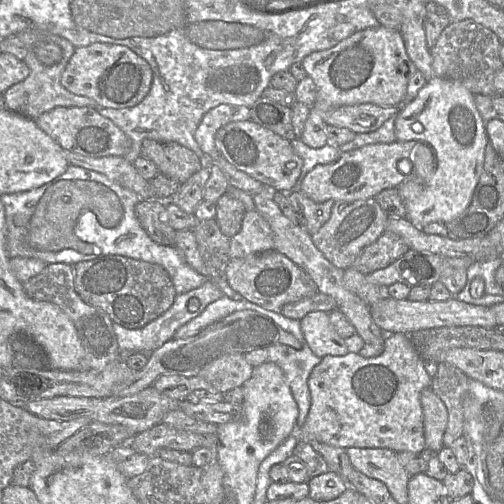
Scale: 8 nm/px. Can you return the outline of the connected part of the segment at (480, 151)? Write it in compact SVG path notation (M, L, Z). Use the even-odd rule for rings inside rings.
M434 76L419 90L414 100L401 106L396 115L397 141L427 143L437 155L437 169L432 177L417 177L414 170L396 187L406 207L406 218L421 230L431 222L451 221L471 202L484 169L488 140L485 122L476 108L474 98L475 95L460 82ZM417 121L423 126L421 133L412 129L412 124Z

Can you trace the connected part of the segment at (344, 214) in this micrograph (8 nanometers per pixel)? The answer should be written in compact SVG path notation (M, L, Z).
M375 198L353 202L336 201L330 219L312 234L312 241L333 265L347 269L365 247L374 243L386 231L388 219L389 216Z

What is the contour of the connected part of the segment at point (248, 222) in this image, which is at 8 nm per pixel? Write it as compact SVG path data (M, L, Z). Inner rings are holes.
M255 209L246 211L237 234L230 238L231 259L274 249L274 233L269 223Z

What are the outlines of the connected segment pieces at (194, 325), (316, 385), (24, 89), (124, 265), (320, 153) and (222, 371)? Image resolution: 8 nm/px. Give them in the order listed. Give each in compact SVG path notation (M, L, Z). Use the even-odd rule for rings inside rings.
M224 294L221 298L209 304L199 316L181 326L176 331L173 339L185 339L195 336L214 322L223 319L234 311L243 309L251 309L260 312L261 309L264 311L267 310L246 299L240 301L233 300Z
M402 333L385 335L384 350L376 357L364 358L352 352L344 356L325 356L308 379L311 407L306 421L294 434L300 442L317 441L343 449L384 448L396 453L419 453L426 448L420 397L424 389L431 387L431 382L425 361Z
M27 30L16 35L27 48L23 59L29 67L28 77L11 86L3 94L5 108L20 115L35 119L56 107L92 107L101 108L91 98L69 92L61 85L62 73L71 59L75 48L68 40L44 31Z
M122 255L99 256L73 266L74 287L81 299L102 309L113 322L127 329L142 328L165 313L177 293L168 272L160 265Z
M298 138L291 140L291 145L303 160L301 174L298 177L295 186L293 187L292 192L301 190L301 184L305 176L316 165L331 164L335 162L342 154L339 147L327 144L321 148L312 148Z
M226 354L212 360L198 375L210 383L210 392L226 393L243 386L250 379L253 369L243 354Z

